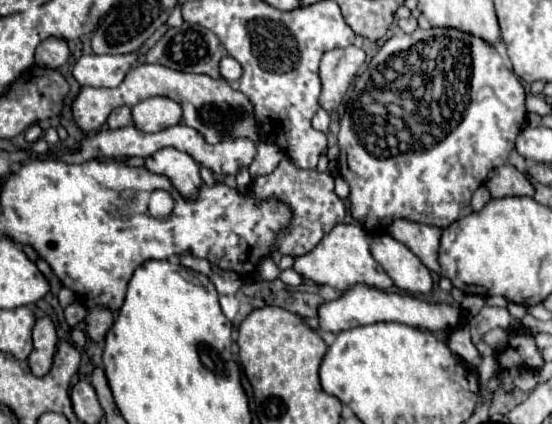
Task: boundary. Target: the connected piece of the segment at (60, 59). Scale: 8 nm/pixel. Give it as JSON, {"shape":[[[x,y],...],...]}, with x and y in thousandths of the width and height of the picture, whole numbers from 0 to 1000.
{"shape":[[[89,87],[89,92],[74,97],[63,120],[63,149],[74,158],[103,163],[121,139],[125,139],[125,111],[121,111],[118,92],[107,92],[107,87]]]}

